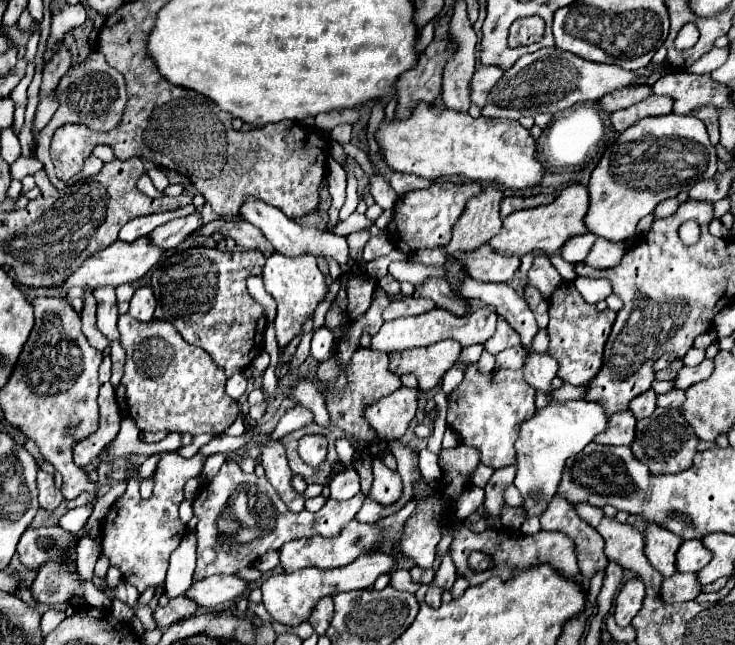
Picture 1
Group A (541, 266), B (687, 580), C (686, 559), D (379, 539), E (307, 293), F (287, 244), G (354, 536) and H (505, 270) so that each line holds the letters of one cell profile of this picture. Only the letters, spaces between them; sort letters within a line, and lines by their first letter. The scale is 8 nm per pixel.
A
B
C
D G
E
F
H

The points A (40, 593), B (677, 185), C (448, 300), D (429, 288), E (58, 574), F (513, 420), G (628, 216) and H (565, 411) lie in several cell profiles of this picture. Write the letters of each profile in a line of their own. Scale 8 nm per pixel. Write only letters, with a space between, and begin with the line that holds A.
A E
B G
C D
F
H

